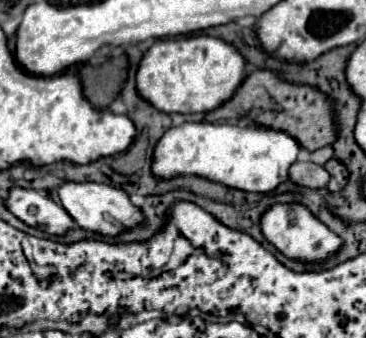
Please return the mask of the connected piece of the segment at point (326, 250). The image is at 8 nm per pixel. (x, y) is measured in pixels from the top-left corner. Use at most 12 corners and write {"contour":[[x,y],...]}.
{"contour":[[305,205],[261,213],[261,231],[285,257],[313,263],[343,245]]}

